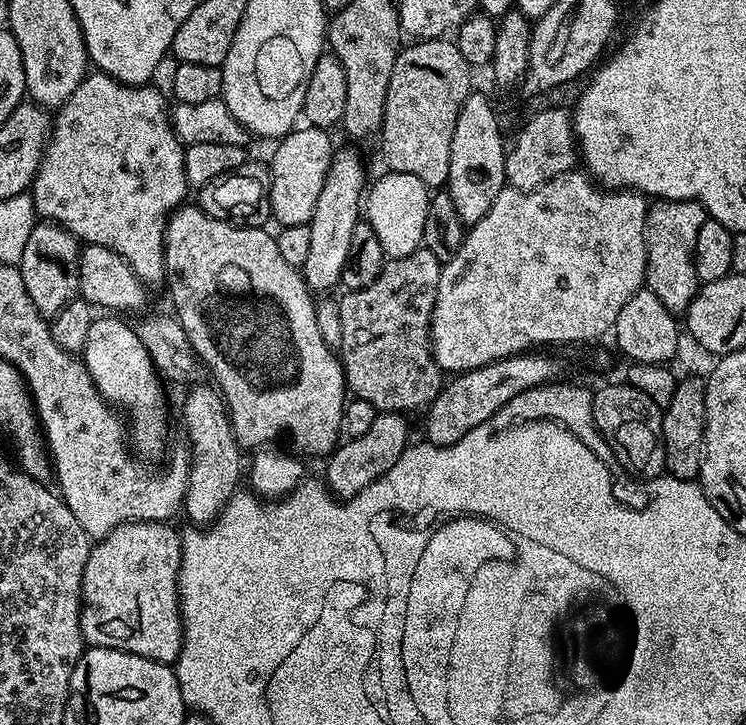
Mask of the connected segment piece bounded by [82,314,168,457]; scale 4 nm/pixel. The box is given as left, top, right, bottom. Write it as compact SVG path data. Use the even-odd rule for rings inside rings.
M112 314L101 316L104 316L101 320L100 317L93 319L90 334L86 334L86 346L82 353L84 365L105 400L126 413L131 447L141 457L156 456L163 450L164 439L168 436L168 412L164 409L164 388L160 385L162 377L152 363L152 355L146 346L142 346L135 327L124 321L127 319Z

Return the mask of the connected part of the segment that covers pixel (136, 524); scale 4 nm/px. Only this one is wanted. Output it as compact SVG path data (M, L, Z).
M135 520L129 524L120 524L109 536L99 537L93 543L86 570L84 571L84 583L82 585L82 611L80 614L80 629L84 632L84 639L89 645L98 648L117 648L130 654L138 654L142 658L160 660L169 666L175 665L180 651L184 645L184 618L180 614L180 563L182 562L182 543L181 533L172 529L171 523L162 520Z

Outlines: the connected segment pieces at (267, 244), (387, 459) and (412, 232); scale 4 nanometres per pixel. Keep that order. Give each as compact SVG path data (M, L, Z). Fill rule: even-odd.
M181 206L168 218L168 229L164 232L164 271L166 273L166 289L172 295L174 315L180 325L186 330L190 344L200 357L201 361L212 371L211 379L228 408L228 419L232 422L232 429L236 435L241 449L260 450L271 440L285 440L293 453L301 457L308 456L327 457L337 447L344 427L344 409L346 407L346 381L344 379L344 366L341 357L333 348L326 346L322 333L318 330L316 317L316 300L310 291L308 283L304 281L301 269L290 266L286 258L282 258L278 250L275 235L267 227L239 228L236 224L227 224L224 220L210 218L198 206Z
M382 412L377 415L374 426L366 430L366 434L345 439L326 460L328 463L326 483L332 495L337 498L357 496L362 489L382 478L409 447L408 420L407 415L399 412Z
M401 172L383 173L381 180L371 181L366 192L366 223L378 234L385 257L399 258L414 254L424 242L424 227L428 217L430 190L422 178Z

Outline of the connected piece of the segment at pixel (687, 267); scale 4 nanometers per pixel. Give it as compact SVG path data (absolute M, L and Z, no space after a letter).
M656 200L649 203L648 206L646 230L644 231L646 250L648 251L644 279L646 287L654 294L658 294L658 302L662 302L662 306L666 306L666 310L670 310L674 314L687 313L690 302L696 296L698 281L694 270L694 262L692 261L692 251L696 245L698 230L702 230L705 219L704 207L696 200Z

